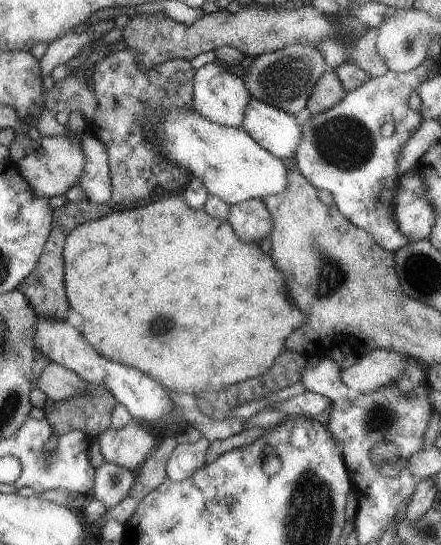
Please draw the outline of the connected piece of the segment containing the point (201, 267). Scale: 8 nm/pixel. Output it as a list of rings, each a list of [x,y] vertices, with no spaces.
[[[171,194],[167,198],[159,198],[155,202],[127,210],[110,209],[99,219],[77,225],[65,236],[62,253],[63,284],[67,304],[81,318],[80,334],[85,342],[99,356],[114,363],[136,368],[170,391],[194,395],[206,394],[210,391],[223,390],[248,378],[261,376],[271,368],[277,354],[284,349],[285,338],[303,324],[303,314],[287,296],[285,276],[273,266],[269,255],[260,251],[259,244],[241,242],[227,221],[207,216],[201,209],[189,208],[178,194]]]

